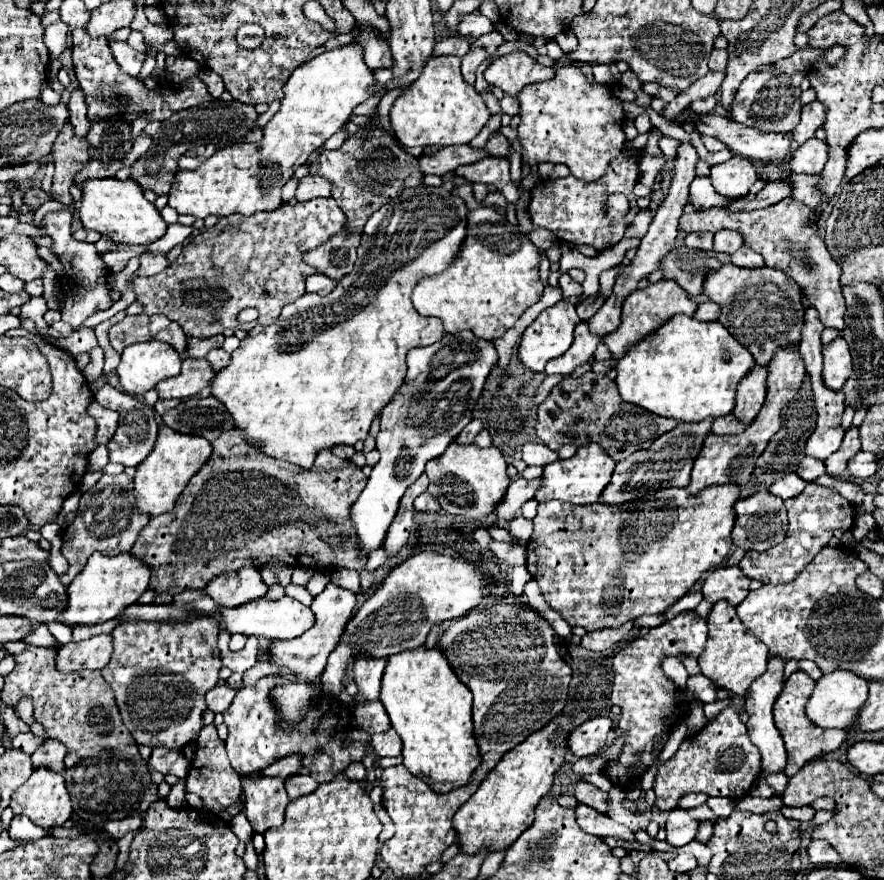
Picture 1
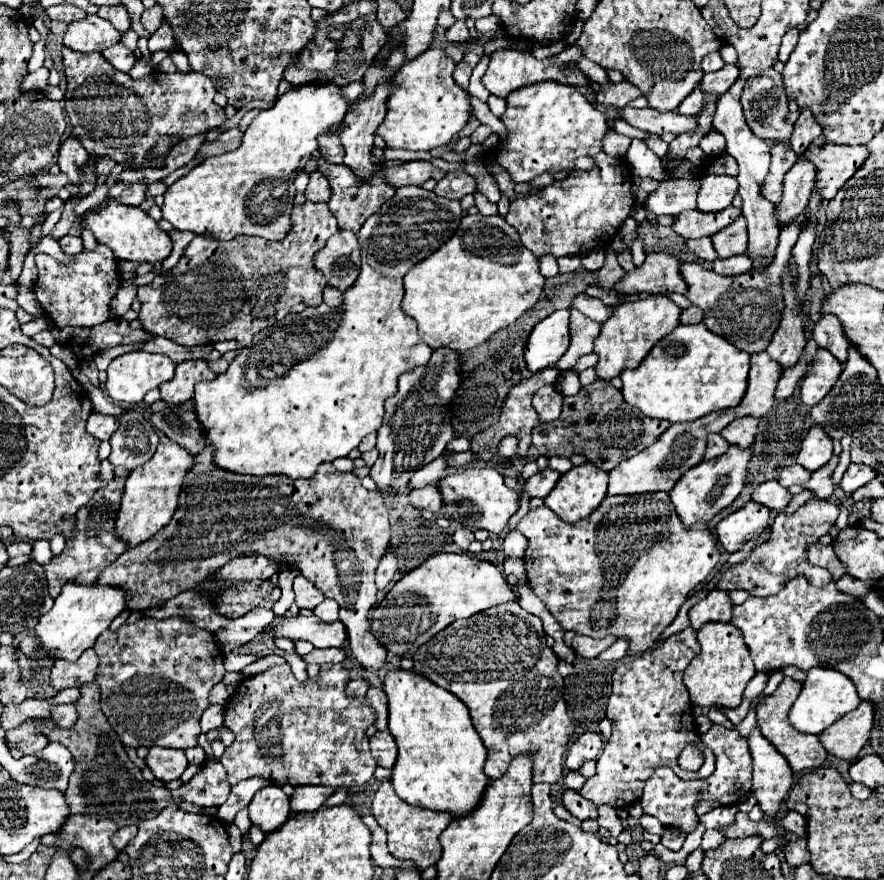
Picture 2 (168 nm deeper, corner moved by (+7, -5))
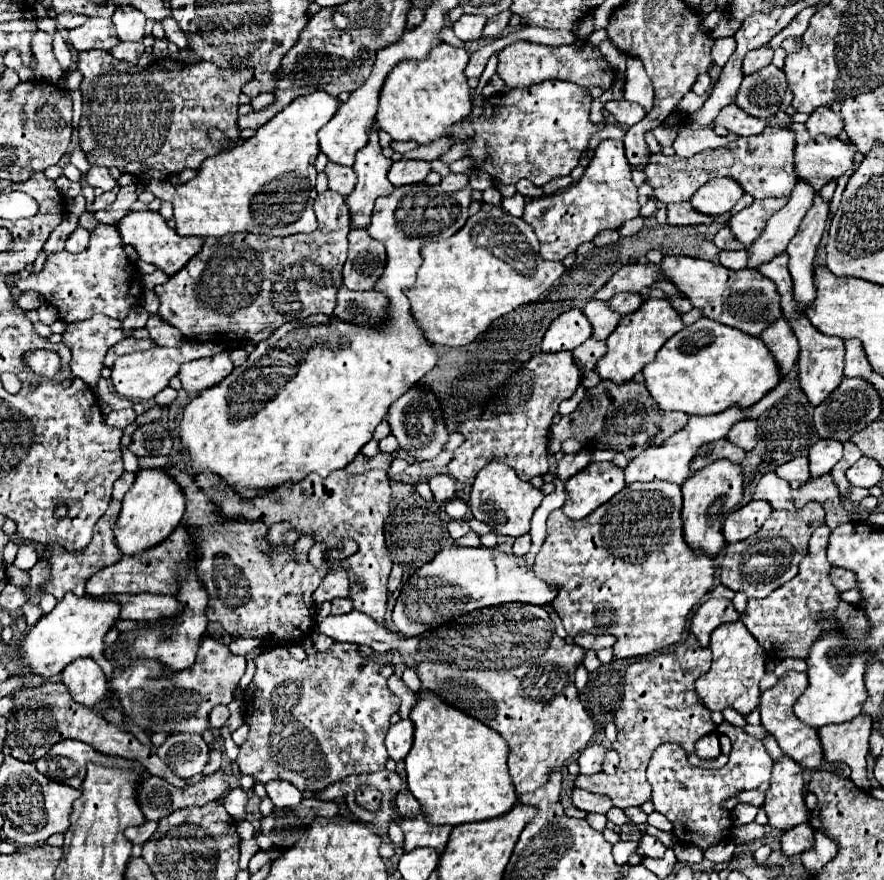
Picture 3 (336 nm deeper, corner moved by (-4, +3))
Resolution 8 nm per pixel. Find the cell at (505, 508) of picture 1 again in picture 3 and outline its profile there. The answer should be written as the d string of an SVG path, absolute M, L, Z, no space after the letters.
M581 449L575 455L565 455L557 465L557 479L567 481L569 477L585 469L589 463L591 463L591 449Z

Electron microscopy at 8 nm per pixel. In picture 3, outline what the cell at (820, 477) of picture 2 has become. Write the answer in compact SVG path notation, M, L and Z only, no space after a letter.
M829 473L823 475L823 479L809 479L809 483L791 491L791 499L795 503L795 509L803 509L805 503L809 503L809 501L821 503L825 507L825 523L831 529L841 523L851 521L851 513L841 505L839 489L835 487Z

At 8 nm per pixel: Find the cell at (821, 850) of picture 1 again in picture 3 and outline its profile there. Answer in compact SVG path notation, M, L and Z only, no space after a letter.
M803 823L799 827L783 831L779 839L781 839L783 855L791 857L791 855L803 853L803 851L807 851L807 847L811 847L811 825Z

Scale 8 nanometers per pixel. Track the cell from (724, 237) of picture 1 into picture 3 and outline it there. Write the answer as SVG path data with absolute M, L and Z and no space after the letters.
M783 197L783 199L759 199L759 201L753 201L753 205L749 205L747 209L743 209L741 213L731 217L729 227L735 233L735 237L749 247L761 235L761 231L767 225L769 217L773 213L777 213L787 201L789 201L787 197Z

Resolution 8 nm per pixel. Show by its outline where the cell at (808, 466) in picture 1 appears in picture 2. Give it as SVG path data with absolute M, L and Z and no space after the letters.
M790 465L790 467L786 467L782 473L780 473L780 477L778 477L778 481L784 485L784 487L790 487L790 485L804 485L808 479L810 479L810 471L806 471L804 467L800 467L800 465Z

